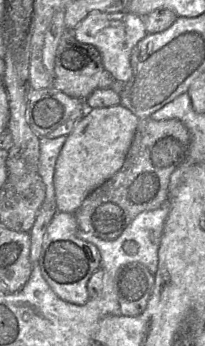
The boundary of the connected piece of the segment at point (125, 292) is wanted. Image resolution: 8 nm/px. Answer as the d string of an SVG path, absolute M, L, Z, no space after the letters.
M131 262L119 267L113 284L121 315L139 316L147 306L154 283L154 275L141 263Z

